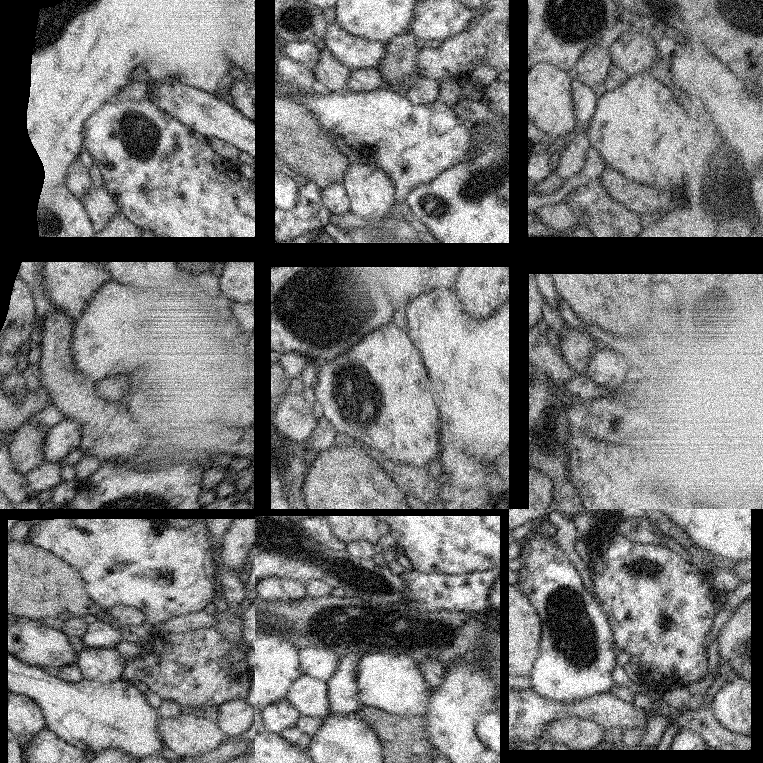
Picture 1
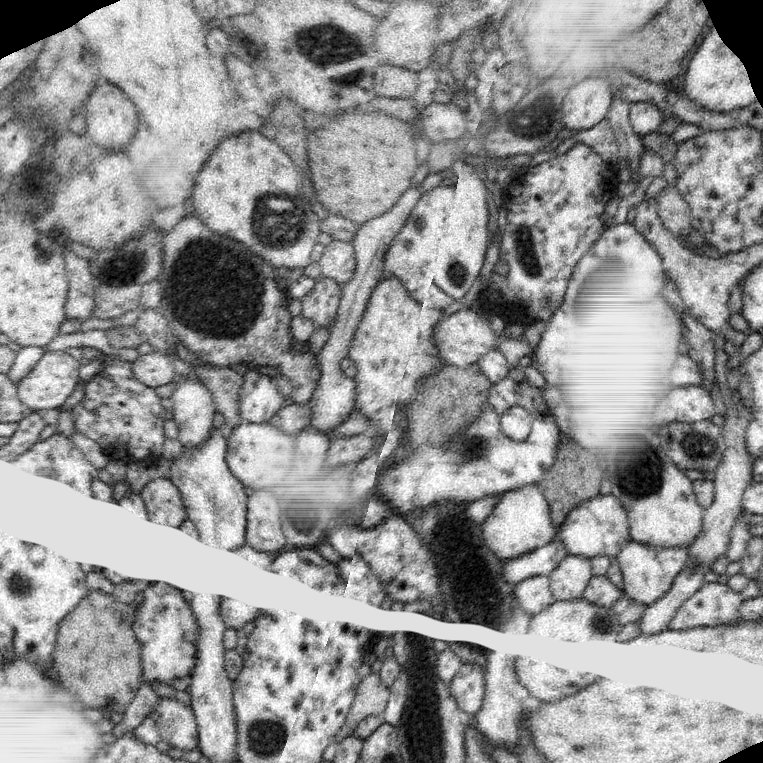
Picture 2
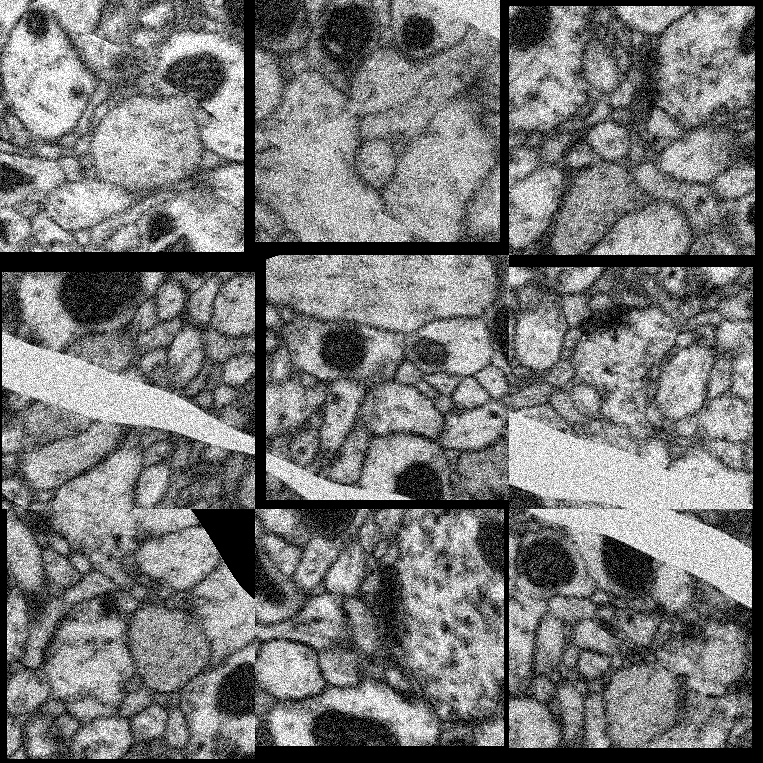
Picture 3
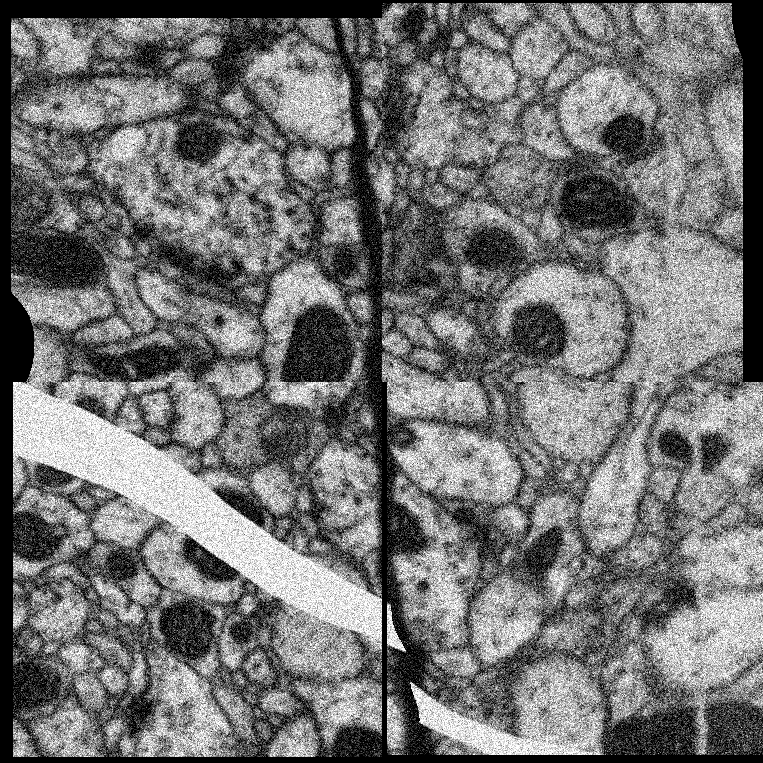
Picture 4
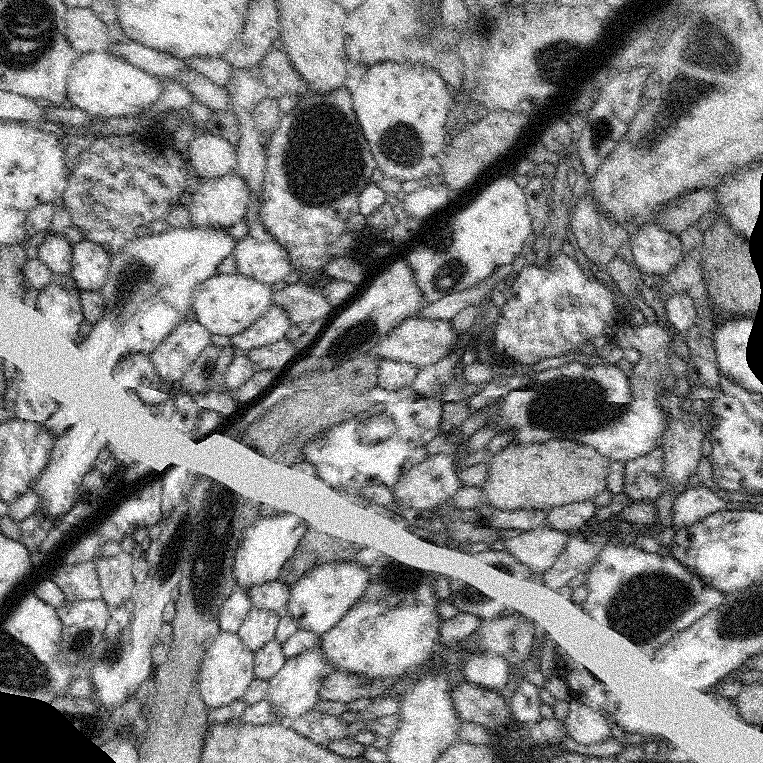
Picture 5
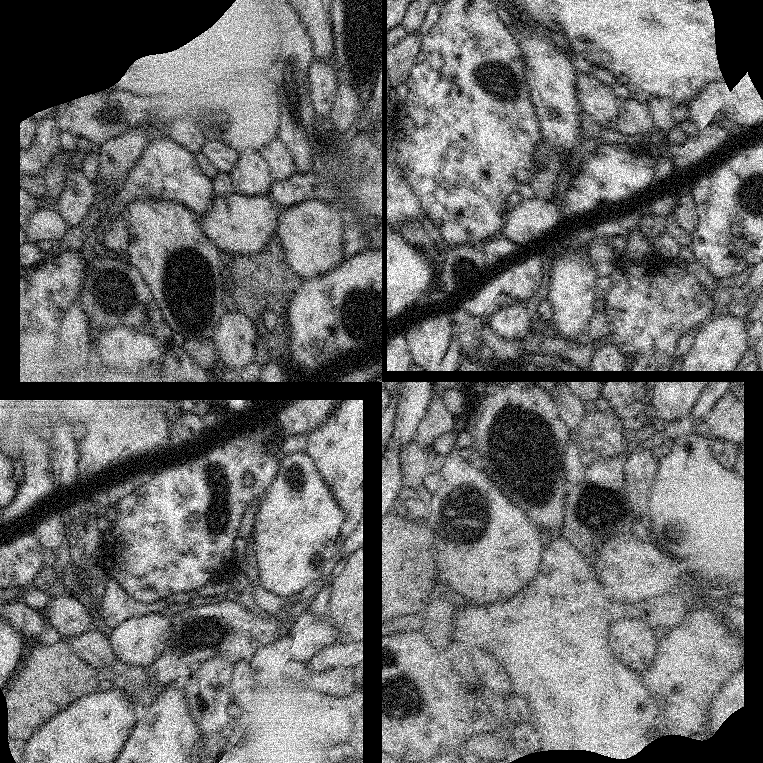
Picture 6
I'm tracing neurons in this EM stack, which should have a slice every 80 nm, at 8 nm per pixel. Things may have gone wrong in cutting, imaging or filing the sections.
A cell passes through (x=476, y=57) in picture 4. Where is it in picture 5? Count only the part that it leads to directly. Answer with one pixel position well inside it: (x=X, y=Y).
(x=106, y=84)

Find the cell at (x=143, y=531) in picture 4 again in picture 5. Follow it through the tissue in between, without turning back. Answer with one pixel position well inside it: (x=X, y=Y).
(x=294, y=689)

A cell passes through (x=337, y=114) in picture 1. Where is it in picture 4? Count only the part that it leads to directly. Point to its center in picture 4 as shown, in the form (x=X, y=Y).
(x=412, y=383)

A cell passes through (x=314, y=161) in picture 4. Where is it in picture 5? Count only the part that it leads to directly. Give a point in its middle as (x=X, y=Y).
(x=134, y=379)

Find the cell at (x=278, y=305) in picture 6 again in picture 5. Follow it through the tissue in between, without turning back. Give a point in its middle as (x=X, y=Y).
(x=324, y=541)

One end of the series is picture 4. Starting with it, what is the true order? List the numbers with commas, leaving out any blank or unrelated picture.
4, 3, 6, 2, 1, 5

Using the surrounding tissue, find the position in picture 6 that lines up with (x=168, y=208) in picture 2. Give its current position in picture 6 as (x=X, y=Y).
(x=563, y=550)

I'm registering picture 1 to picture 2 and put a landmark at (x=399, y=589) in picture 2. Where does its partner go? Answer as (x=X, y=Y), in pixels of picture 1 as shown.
(x=412, y=581)

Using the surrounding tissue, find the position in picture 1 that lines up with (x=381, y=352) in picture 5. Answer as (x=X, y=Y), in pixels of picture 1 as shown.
(x=350, y=178)

